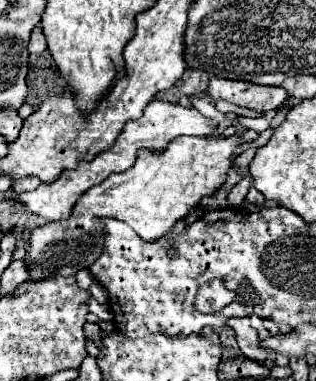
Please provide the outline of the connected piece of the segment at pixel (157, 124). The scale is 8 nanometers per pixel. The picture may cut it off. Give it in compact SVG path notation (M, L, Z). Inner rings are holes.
M152 100L146 108L144 114L138 120L128 120L122 128L122 132L118 134L114 146L102 154L98 154L92 162L82 160L78 164L78 170L66 170L60 174L60 178L52 184L40 184L36 190L24 192L20 194L20 202L34 214L42 216L44 220L66 220L74 208L74 204L78 202L78 198L90 190L92 186L100 184L102 180L106 180L110 174L114 172L124 172L128 168L134 166L136 154L138 150L146 148L150 152L162 152L168 148L168 142L172 142L174 138L188 134L188 136L210 136L214 134L214 130L218 128L218 122L212 118L202 116L196 108L184 108L180 104L172 104L166 100Z

